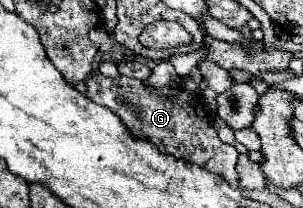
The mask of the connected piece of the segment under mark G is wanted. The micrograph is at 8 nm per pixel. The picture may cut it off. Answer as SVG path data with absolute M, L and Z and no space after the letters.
M100 73L90 75L86 85L88 85L86 95L94 103L112 109L122 119L122 123L130 129L132 135L152 141L166 155L198 163L200 167L224 177L228 183L238 181L238 173L236 173L238 151L232 145L224 145L218 139L218 133L210 125L198 95L190 95L180 87L156 89L156 87L142 85L142 81L138 79L130 79L130 77L110 79Z

